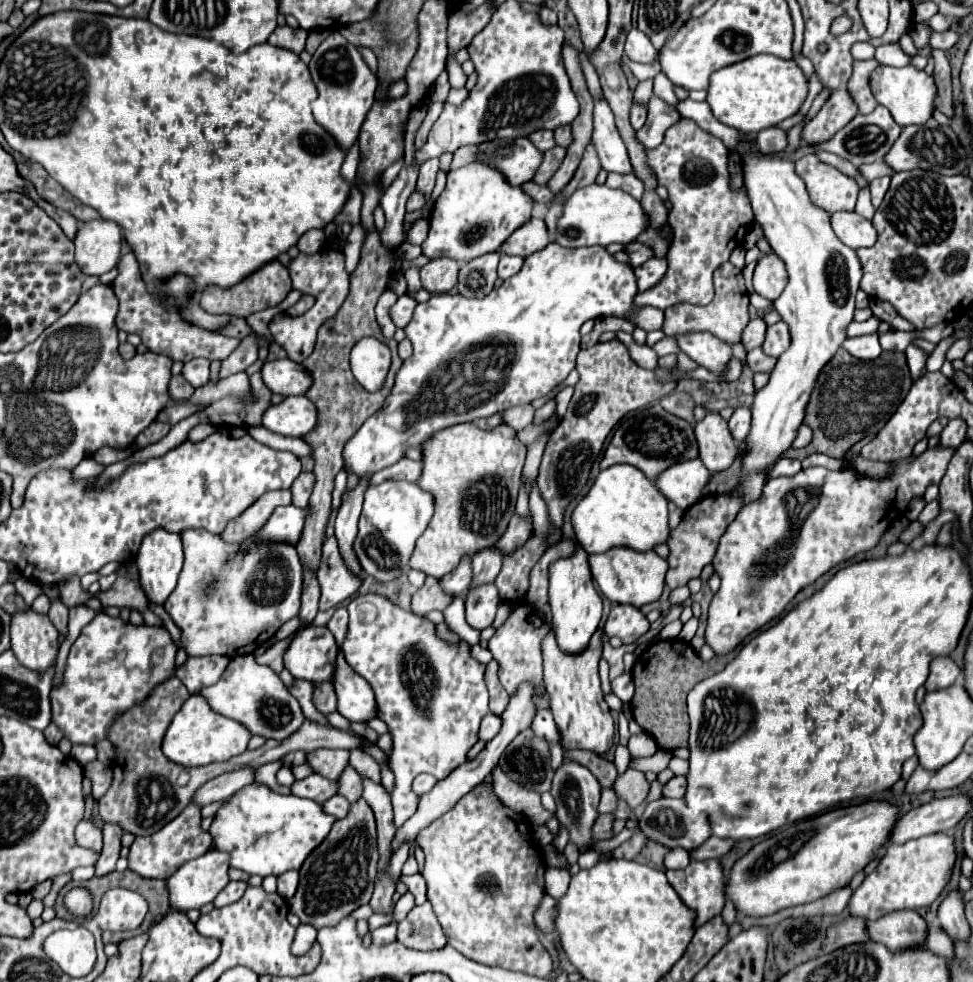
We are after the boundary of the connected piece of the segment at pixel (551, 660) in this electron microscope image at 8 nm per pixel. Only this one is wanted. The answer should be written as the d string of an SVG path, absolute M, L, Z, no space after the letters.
M550 630L550 634L546 634L546 640L542 640L546 692L550 698L550 710L560 728L562 748L584 748L602 754L612 746L614 718L604 700L598 676L598 660L602 656L604 644L602 638L604 632L596 630L594 638L590 640L590 646L586 646L582 654L562 654L562 650L558 650L558 642L554 642L554 630Z

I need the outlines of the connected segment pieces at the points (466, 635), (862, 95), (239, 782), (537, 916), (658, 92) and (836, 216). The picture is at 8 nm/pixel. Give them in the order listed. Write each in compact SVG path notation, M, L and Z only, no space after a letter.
M454 596L452 604L444 610L444 614L446 614L448 628L454 630L462 640L466 640L470 644L480 642L480 632L474 630L472 626L468 626L468 622L464 620L464 598L462 596Z
M866 60L866 62L854 62L854 72L848 82L848 92L856 100L858 108L862 114L868 114L876 108L876 98L872 96L870 90L870 74L880 66L876 60Z
M242 768L242 770L234 770L234 772L226 772L218 778L212 778L210 782L202 784L192 802L196 806L208 806L212 802L220 802L226 800L228 796L232 796L236 790L240 790L242 786L254 782L254 770L252 768Z
M544 894L542 904L538 904L538 910L534 912L534 922L536 922L536 926L540 926L540 930L544 934L548 934L554 928L554 924L552 924L554 916L556 916L556 900L550 894Z
M662 72L654 78L654 96L664 100L666 104L670 104L672 108L676 108L680 104L680 98L674 94L674 84Z
M834 212L830 216L832 230L842 244L848 248L872 246L876 242L876 230L870 220L858 216L856 212Z

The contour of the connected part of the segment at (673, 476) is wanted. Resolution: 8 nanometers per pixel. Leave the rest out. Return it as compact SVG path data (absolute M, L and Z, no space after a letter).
M696 458L690 462L674 464L664 470L658 476L656 486L680 510L688 510L704 496L704 488L710 482L710 476L712 474L706 470L706 466L702 466L702 460Z

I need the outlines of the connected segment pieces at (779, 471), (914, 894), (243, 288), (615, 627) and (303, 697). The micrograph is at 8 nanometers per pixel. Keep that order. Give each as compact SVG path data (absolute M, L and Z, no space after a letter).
M782 458L776 466L774 466L774 470L772 470L772 478L778 478L778 476L794 476L794 474L798 474L802 468L800 468L800 460L796 460L796 458Z
M930 834L906 844L888 846L878 868L854 890L848 902L850 914L864 920L878 920L896 910L918 910L922 906L930 906L944 890L954 860L954 838L948 834Z
M272 260L230 288L206 286L200 292L200 306L210 314L230 314L230 316L246 318L258 310L280 304L290 290L292 290L292 286L290 286L290 276L288 276L286 266L282 266L278 260Z
M618 604L612 608L606 624L604 624L604 632L606 636L618 636L624 644L636 642L642 634L646 634L650 628L650 622L646 620L646 616L628 604Z
M282 670L282 672L280 672L280 678L282 678L282 682L286 684L286 688L290 690L290 694L292 694L294 698L298 698L298 702L300 702L300 706L302 706L302 710L304 710L304 716L306 716L308 720L318 722L320 726L322 726L322 724L326 726L326 724L328 724L328 718L326 718L324 714L320 714L320 712L316 710L314 702L312 702L314 684L308 682L308 680L298 680L298 678L294 678L288 670Z

